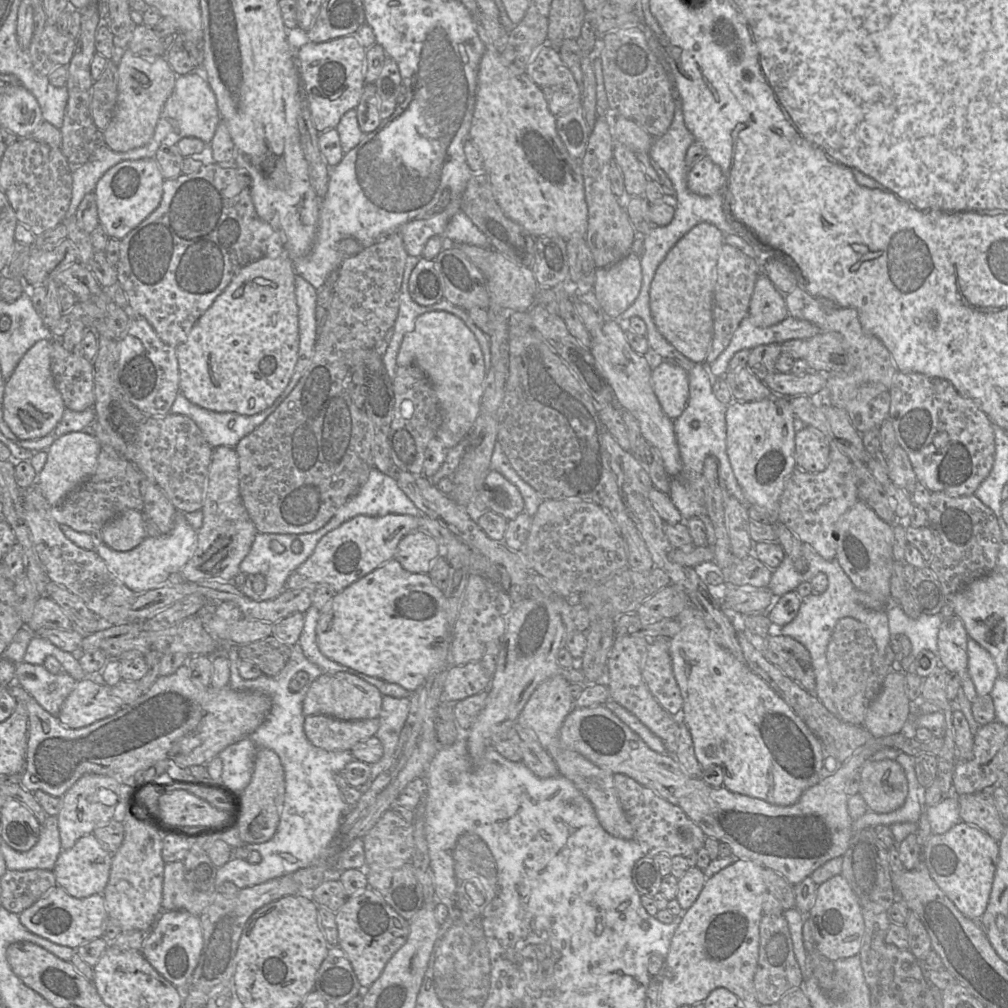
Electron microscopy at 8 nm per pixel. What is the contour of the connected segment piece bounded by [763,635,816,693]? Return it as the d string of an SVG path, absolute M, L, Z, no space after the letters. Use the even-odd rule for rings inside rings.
M768 635L763 655L803 689L815 692L816 681L811 656L800 642L790 636Z

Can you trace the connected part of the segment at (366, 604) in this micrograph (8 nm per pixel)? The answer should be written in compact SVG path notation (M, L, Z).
M390 559L369 574L346 587L341 592L337 593L321 610L316 626L318 647L322 654L341 665L355 669L370 677L398 684L409 692L414 692L425 682L432 671L440 669L440 667L450 666L452 632L450 631L447 622L445 601L444 592L433 583L429 574L408 572L401 566L397 559Z

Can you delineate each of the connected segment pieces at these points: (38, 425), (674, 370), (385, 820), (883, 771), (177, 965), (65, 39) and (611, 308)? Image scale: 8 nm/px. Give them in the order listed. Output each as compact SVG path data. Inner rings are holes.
M46 339L36 342L24 354L13 374L5 382L3 419L21 440L39 439L50 434L66 408L51 373L51 345L52 342Z
M663 361L652 369L651 383L664 413L672 420L679 417L689 397L688 371Z
M393 809L387 810L381 816L363 837L363 842L366 866L378 864L388 868L398 868L406 862L412 862L415 853L413 824L405 821Z
M896 760L866 761L860 769L859 793L868 809L886 814L905 803L908 780L904 768Z
M170 910L160 913L143 943L141 952L158 973L175 987L183 990L188 986L198 964L202 947L200 917L183 910Z
M47 23L40 34L33 33L27 52L36 74L48 76L53 69L68 66L75 47L75 38L59 32L55 24Z
M630 251L614 264L596 269L593 290L602 310L615 319L635 301L641 285L640 256Z

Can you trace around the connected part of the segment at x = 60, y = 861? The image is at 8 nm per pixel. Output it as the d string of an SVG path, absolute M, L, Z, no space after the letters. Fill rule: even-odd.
M93 834L81 837L75 845L59 854L53 872L57 885L73 897L85 898L102 893L108 883L112 863L110 853Z

